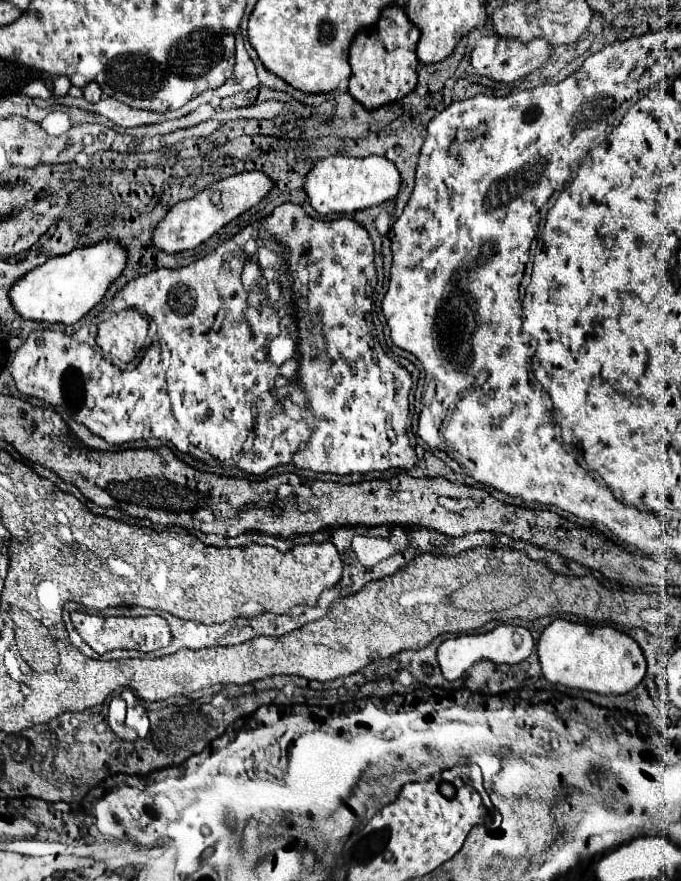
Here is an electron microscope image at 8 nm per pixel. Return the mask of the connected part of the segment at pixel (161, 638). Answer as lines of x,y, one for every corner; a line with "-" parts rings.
73,611
71,619
73,619
79,635
99,655
105,651
111,651
111,649
137,649
137,651
149,653
149,651
155,651
155,649
169,645
173,639
169,623
159,615
147,615
147,617
123,617
123,615
119,615
113,619
113,617
101,617
101,615
89,615
89,613

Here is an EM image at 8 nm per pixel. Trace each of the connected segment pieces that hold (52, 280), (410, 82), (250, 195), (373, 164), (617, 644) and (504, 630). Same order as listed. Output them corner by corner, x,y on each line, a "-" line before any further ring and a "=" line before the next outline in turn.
103,239
89,247
79,247
65,255
47,259
43,265
31,269
23,279
11,287
11,303
25,319
43,319
49,323
75,323
101,303
109,285
123,273
127,265
127,249
115,239
=
399,5
385,7
379,21
367,31
359,33
349,55
351,77
349,93
367,109
377,109
387,103
399,101
409,95
417,85
417,41
419,29
407,19
405,9
=
245,171
245,173
231,175
227,179
221,179
219,183
213,183
211,187
207,187
207,191
201,191
199,195
195,195
195,199
181,201
175,207
171,207
163,223
159,223
159,227
155,229
153,245
163,249
165,253
195,249
203,241
207,241
211,235
215,235
221,227
225,227
229,221
233,221
241,213
255,207
273,187
275,183
271,181
271,177
261,171
=
331,155
315,163
305,181
305,191
311,199
311,207
321,213
353,213
359,209
367,209
373,205
381,205
385,201
393,201
401,189
401,175
385,157
369,155
369,157
345,157
=
555,619
543,629
537,653
547,681
595,691
599,695
629,693
645,677
645,655
637,641
609,625
585,625
567,619
=
497,625
493,631
487,631
487,633
449,637
447,641
441,643
437,659
439,659
439,665
441,665
441,671
443,671
445,679
455,681
473,663
477,663
481,659
487,659
487,661
493,661
493,663
509,663
509,665
521,663
533,653
533,647
535,647
535,639
533,639
529,629
525,629
521,625

